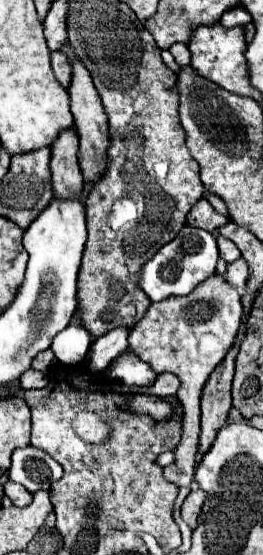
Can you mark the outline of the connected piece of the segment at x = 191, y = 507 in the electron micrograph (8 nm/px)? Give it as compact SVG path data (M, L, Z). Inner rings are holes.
M198 489L198 491L192 491L192 493L184 499L184 503L182 503L182 509L180 509L180 511L182 511L182 519L188 523L190 529L196 527L196 519L198 519L198 513L200 513L200 509L202 509L204 499L206 499L206 493L204 493L202 489Z

